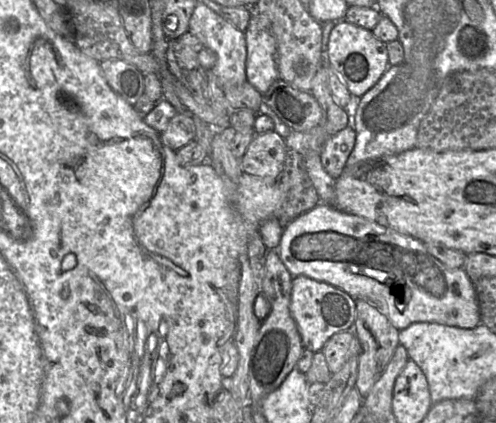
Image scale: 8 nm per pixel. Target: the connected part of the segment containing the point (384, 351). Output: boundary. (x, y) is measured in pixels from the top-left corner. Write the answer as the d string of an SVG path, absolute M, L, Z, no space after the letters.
M356 300L356 320L353 331L360 344L358 373L355 387L364 398L385 370L399 343L399 331L389 319L371 302Z

